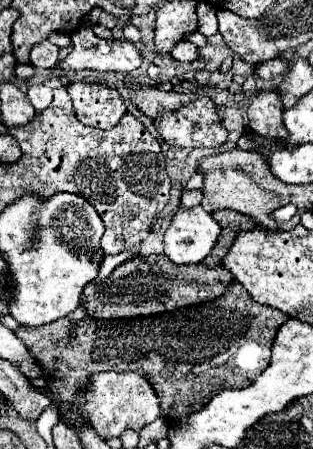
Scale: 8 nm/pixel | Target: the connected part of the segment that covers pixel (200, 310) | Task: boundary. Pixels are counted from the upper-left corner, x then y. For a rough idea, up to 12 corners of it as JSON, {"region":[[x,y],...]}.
{"region":[[234,283],[188,309],[16,335],[54,397],[140,371],[168,425],[270,363],[288,317]]}

